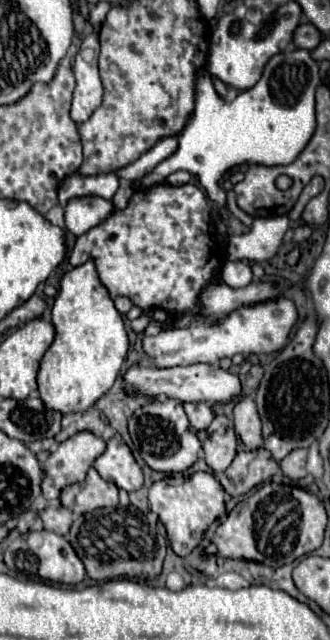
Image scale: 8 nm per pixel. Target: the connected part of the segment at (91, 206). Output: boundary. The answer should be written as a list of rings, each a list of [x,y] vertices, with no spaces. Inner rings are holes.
[[[72,198],[64,206],[66,230],[74,236],[82,236],[90,228],[98,226],[112,210],[114,204],[104,198]]]

